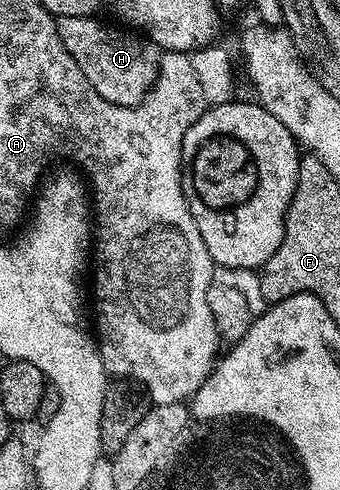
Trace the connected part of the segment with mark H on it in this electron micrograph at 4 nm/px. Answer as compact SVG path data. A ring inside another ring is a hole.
M99 16L56 17L58 35L86 75L86 79L106 99L115 105L137 105L156 82L162 50L159 45L136 31L115 24L103 25ZM120 28L120 29L115 29Z

